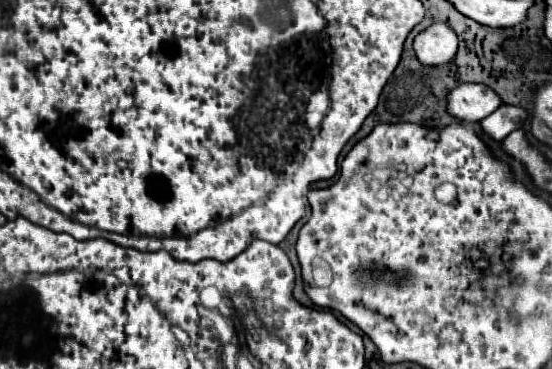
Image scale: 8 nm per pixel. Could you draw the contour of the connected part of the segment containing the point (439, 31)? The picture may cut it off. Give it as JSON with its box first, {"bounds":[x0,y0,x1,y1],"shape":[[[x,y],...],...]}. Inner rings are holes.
{"bounds":[414,22,458,66],"shape":[[[434,22],[414,38],[414,52],[424,66],[448,64],[458,50],[458,36],[446,22]]]}

